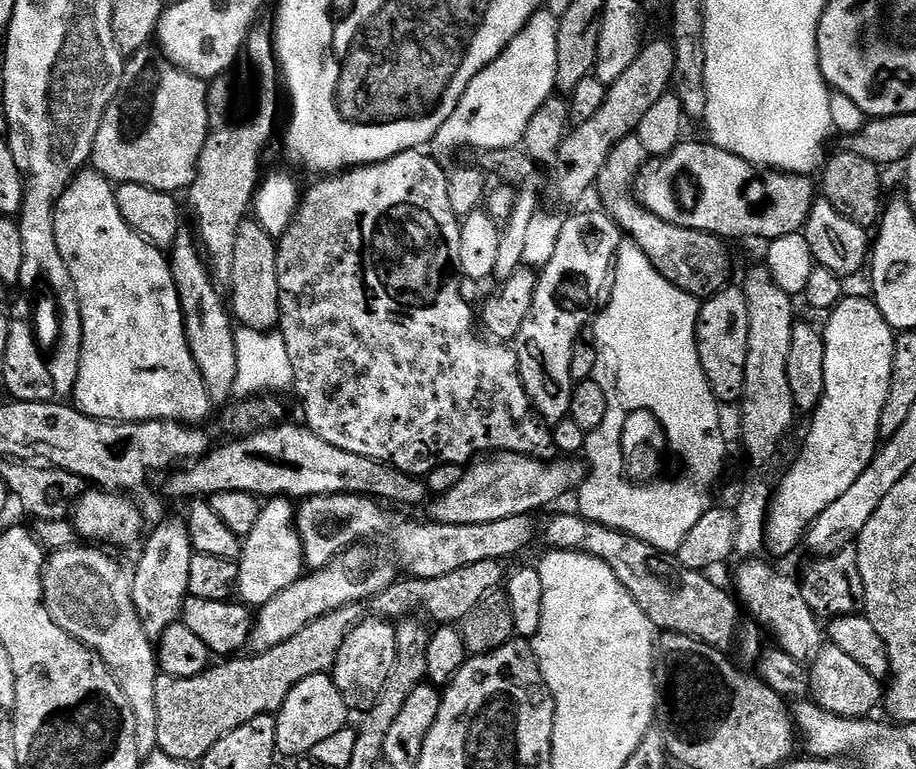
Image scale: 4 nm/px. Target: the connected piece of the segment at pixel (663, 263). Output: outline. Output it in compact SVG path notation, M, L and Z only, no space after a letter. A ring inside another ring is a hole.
M635 134L622 138L618 146L610 150L610 158L606 158L606 166L598 174L594 185L595 191L600 191L603 211L619 224L621 233L640 247L672 284L677 284L684 292L697 298L715 296L729 287L731 281L728 280L732 276L732 256L727 248L729 245L721 237L709 232L674 226L640 203L634 195L634 185L649 160L646 146L642 146Z

